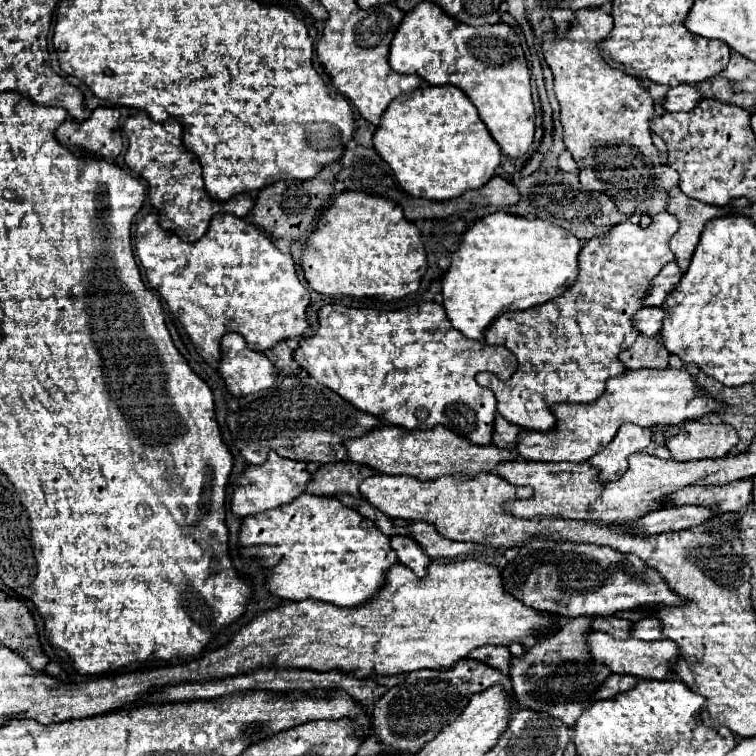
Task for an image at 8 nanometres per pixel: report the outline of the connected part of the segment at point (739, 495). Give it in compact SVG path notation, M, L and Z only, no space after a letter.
M752 479L732 481L728 485L686 487L672 495L674 505L700 505L720 513L742 511L752 501Z

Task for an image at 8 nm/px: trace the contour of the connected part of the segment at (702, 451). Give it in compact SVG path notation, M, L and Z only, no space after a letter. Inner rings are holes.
M688 421L680 431L668 439L666 447L676 461L694 459L718 459L730 453L738 443L738 433L726 423L700 423Z

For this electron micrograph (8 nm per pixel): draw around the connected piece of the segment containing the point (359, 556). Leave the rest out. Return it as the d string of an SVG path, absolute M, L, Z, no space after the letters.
M300 493L294 503L270 509L258 517L246 517L240 527L240 555L248 561L258 559L260 567L268 573L268 591L280 599L302 601L316 599L334 603L338 607L354 607L372 599L384 585L386 571L398 561L390 547L390 537L384 535L372 521L362 517L358 511L344 507L334 497L320 497Z

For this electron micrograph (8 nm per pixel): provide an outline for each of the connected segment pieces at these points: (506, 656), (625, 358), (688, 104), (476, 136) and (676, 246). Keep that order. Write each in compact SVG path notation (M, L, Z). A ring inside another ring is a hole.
M484 645L474 649L474 653L470 653L470 659L482 661L494 669L500 669L504 673L510 671L510 651L508 647L492 647L492 645Z
M640 335L634 345L626 351L620 353L620 361L628 367L628 369L664 369L668 365L668 351L666 347L660 343L660 335L656 337L646 337Z
M676 85L672 87L666 97L664 97L664 111L690 111L696 107L696 103L700 101L700 93L696 91L696 87L692 85Z
M428 85L398 95L382 115L382 121L374 133L374 149L392 167L400 187L406 193L432 201L446 201L462 195L468 189L480 189L492 179L502 161L502 151L498 149L498 143L490 137L486 125L478 117L476 107L454 85L442 85L442 87Z
M678 193L676 197L668 199L666 211L674 217L678 217L680 221L680 229L672 235L670 239L670 249L678 259L678 265L682 269L682 273L686 273L684 269L688 269L692 253L698 245L700 233L704 229L704 225L716 217L728 215L730 209L728 207L714 207L714 205L706 205L698 199L686 197L684 193Z

